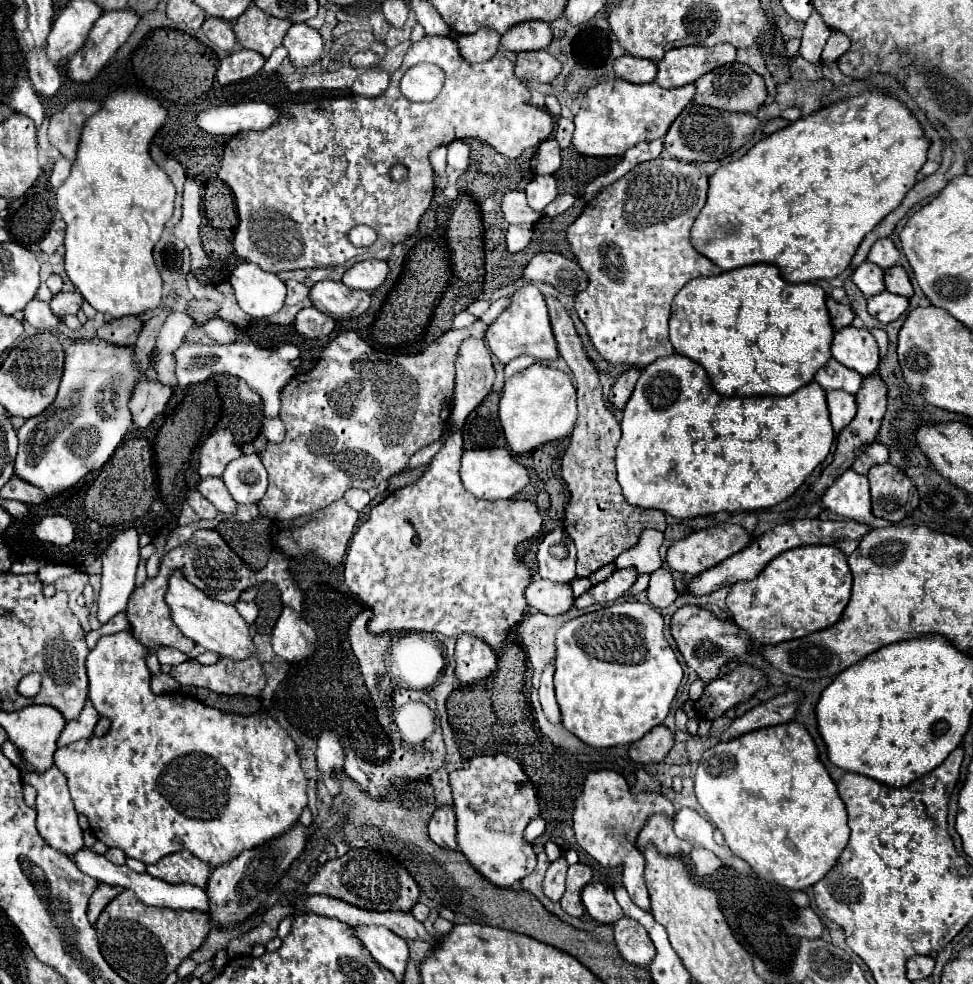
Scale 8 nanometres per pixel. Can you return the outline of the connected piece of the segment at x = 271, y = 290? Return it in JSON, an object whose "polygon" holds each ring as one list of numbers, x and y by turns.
{"polygon":[[240,263,232,275,230,275,230,285,234,287,234,295,238,299,240,309,250,315,252,319,264,319,270,315,276,315,282,305,284,305,284,297,286,297,286,285,278,279,278,275,274,273,266,273,262,271,258,265,254,263]]}

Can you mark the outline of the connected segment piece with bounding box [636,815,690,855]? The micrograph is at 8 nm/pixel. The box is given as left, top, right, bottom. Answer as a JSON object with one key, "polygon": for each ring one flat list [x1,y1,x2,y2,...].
{"polygon":[[654,815,654,819,648,819,644,829,636,837,636,847,644,849,648,843,656,845,664,855,676,855,680,853,680,847,690,847,674,835,672,819,668,819,668,815]]}

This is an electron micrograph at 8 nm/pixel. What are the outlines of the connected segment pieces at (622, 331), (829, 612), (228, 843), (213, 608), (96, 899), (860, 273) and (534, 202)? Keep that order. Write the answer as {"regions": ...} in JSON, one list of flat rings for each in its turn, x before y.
{"regions":[[[656,157,636,165,622,179,592,197,580,217,566,229,566,241,578,265,588,275,588,285,574,297,574,309,588,329,594,349,614,367,632,365,644,369,658,357,668,357,674,347,668,339,668,317,674,295,696,277,720,275,722,269,704,259,690,245,690,227,706,203,708,175,696,165,672,157]],[[808,545,780,553,766,565,764,571,758,573,756,579,732,585,726,597,726,605,734,615,734,623,740,629,748,631,748,637,756,645,766,647,800,639,806,637,808,633,816,633,834,625,850,601,850,587,852,587,852,575,846,563,846,555,834,545]],[[130,629,114,633,114,635,100,637,98,645,86,657,86,669,88,669,88,679,90,679,90,701,94,703,96,711,102,717,108,717,112,721,112,725,110,725,110,731,102,737,92,735,90,739,58,747,54,751,54,765,66,775,76,811,88,817,94,837,100,839,104,845,118,847,126,853,126,857,138,859,146,865,156,863,164,855,170,855,170,853,176,853,176,851,190,851,192,855,206,861,208,865,218,867,218,865,234,859,238,853,242,853,242,851,246,851,254,845,260,845,260,843,276,837,278,833,284,833,286,829,292,827,292,823,298,821,302,809,308,803,308,797,306,797,308,781,306,781,306,775,302,771,302,763,300,763,300,755,296,751,296,743,290,739,290,735,270,715,254,713,254,715,248,715,248,717,240,717,240,715,222,713,222,711,212,709,212,707,204,707,196,699,184,697,180,693,154,695,150,691,150,671,146,667,146,647,132,637]],[[178,571,170,577,166,603,172,609,172,619,180,627,180,631,196,645,202,645,206,651,212,651,220,657,230,657,234,661,256,655,256,645,250,637,250,625,240,617,236,607,210,599,204,591,192,587,192,583,188,583]],[[100,883,98,889,94,891,94,895,90,897,90,905,88,905,88,919,94,925,98,915,102,913,102,909,108,905,108,901,112,901,116,895,120,895,124,889,122,887,112,887,108,883]],[[870,261,858,265,858,269,852,273,852,281,864,293,864,297,884,291,884,271]],[[544,175,544,177,536,177,534,181,528,183,526,187,526,199,528,199,528,205,534,209,534,211,542,211,550,201,556,199,558,195,558,189,556,189,556,179,552,175]]]}

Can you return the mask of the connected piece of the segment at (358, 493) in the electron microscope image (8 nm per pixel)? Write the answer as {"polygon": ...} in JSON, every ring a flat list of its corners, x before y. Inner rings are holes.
{"polygon":[[348,489,348,491,344,493,344,501,346,501,350,507,354,507,356,511,362,511,362,509,370,503,370,495,368,495,366,491,362,491,362,489]]}

